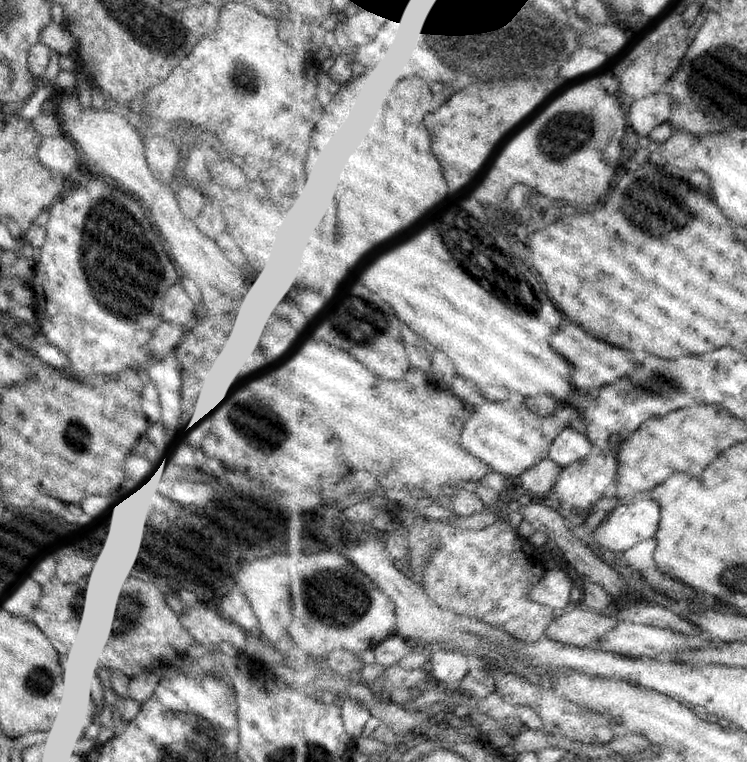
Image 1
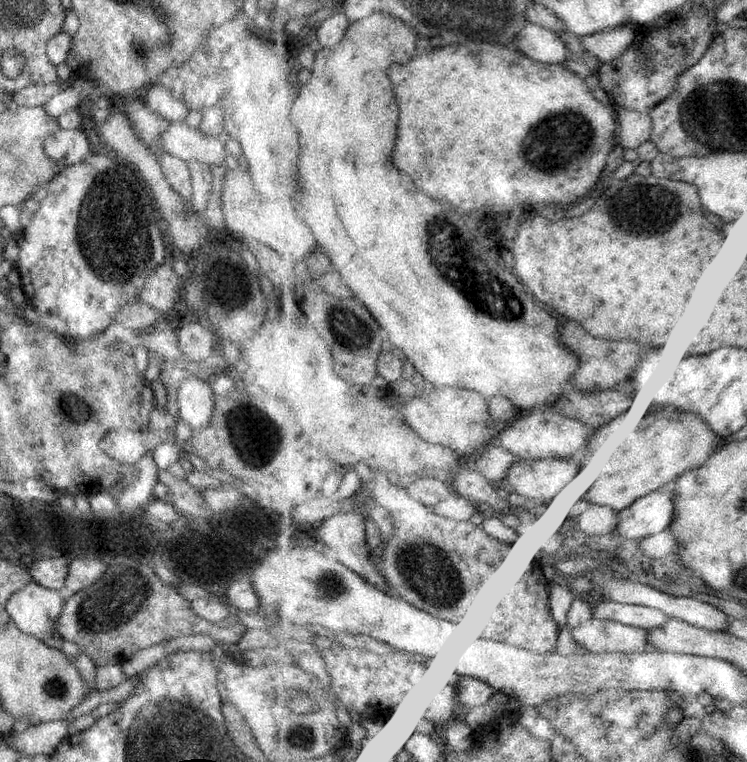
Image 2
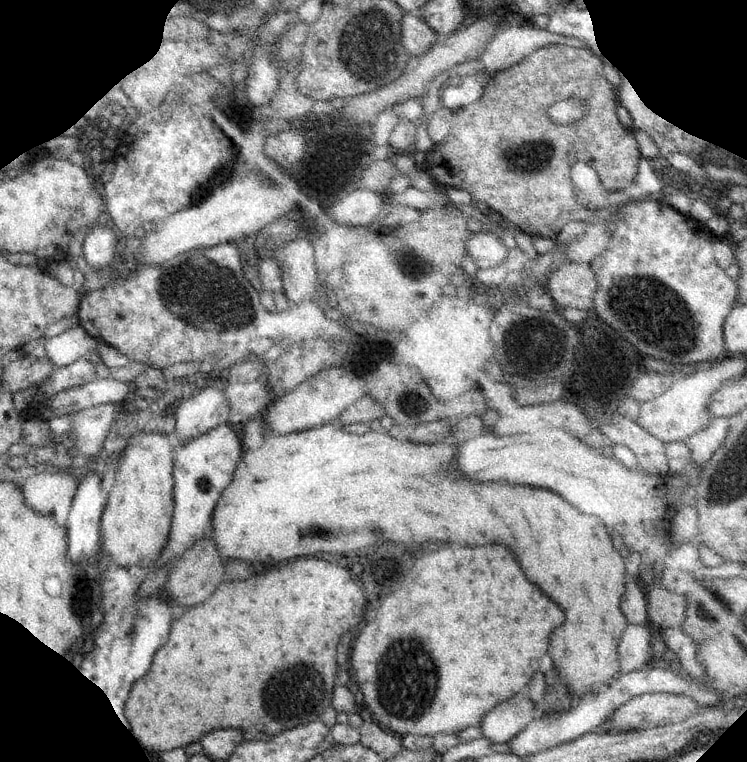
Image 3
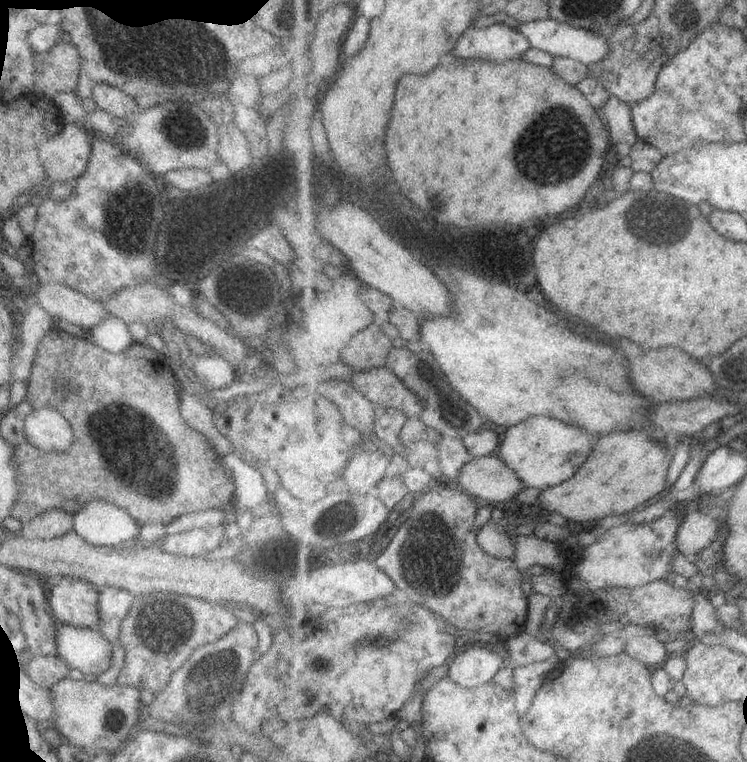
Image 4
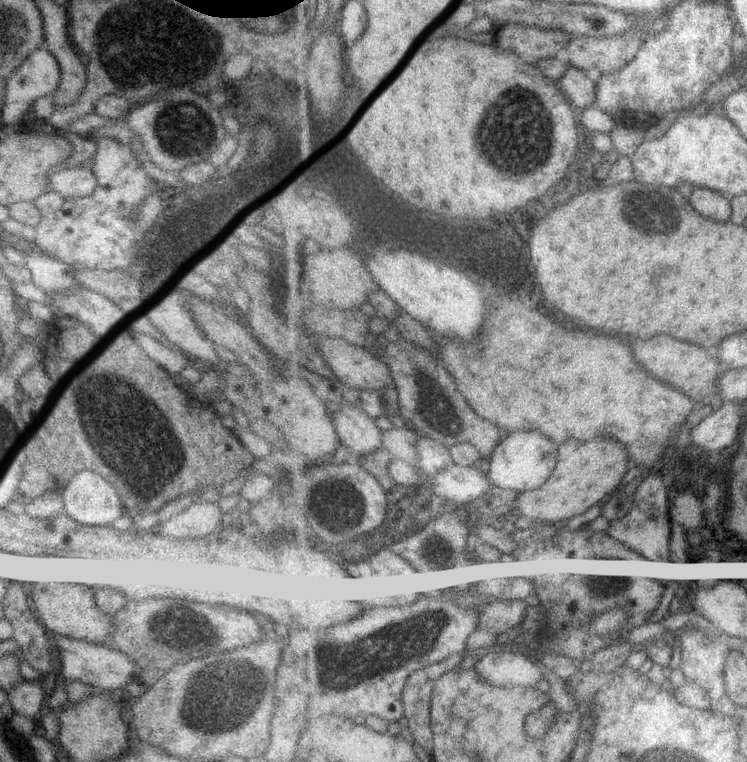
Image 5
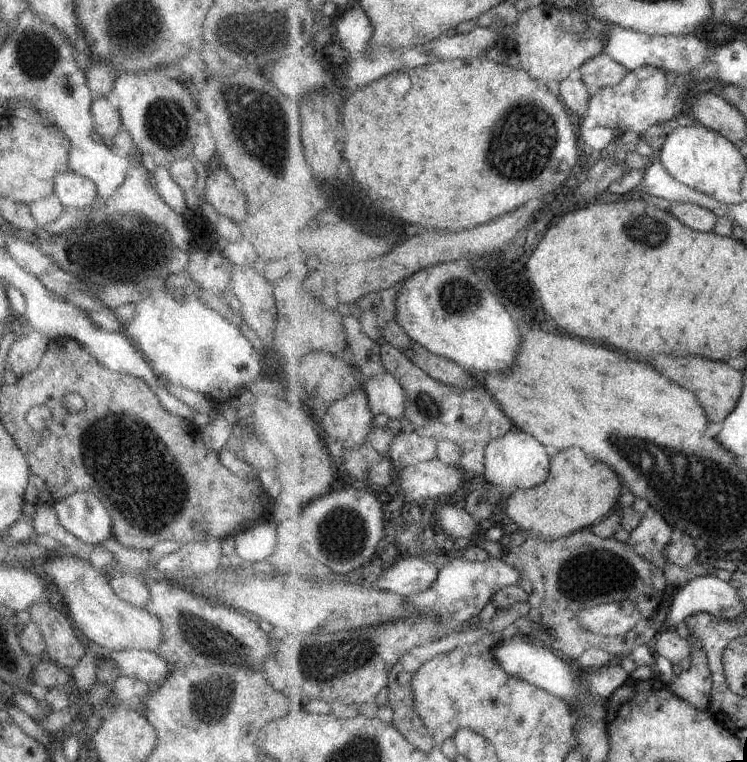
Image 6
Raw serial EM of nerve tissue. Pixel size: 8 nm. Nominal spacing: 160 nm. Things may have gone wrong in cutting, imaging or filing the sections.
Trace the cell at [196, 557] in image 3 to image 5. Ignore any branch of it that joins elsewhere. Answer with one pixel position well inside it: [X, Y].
[681, 365]

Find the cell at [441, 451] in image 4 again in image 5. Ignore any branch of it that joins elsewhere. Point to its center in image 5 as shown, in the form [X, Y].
[435, 455]

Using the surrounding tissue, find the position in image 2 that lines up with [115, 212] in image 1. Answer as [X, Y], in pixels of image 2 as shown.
[109, 194]

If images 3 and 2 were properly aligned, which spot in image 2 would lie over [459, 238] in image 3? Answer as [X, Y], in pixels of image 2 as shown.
[205, 418]

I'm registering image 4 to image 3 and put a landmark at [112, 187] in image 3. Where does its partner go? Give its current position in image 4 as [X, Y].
[414, 699]

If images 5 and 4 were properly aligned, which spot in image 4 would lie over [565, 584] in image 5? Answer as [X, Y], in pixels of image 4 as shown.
[569, 581]

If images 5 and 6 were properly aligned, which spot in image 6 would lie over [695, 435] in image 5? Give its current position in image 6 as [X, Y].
[709, 449]

